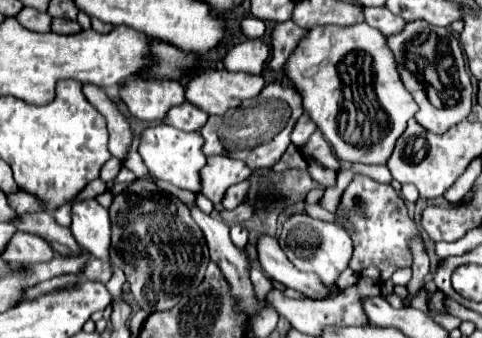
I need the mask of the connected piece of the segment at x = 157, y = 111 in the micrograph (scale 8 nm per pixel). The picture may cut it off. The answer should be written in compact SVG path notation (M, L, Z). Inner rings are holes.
M133 78L119 86L119 98L127 104L131 116L143 122L155 122L165 112L185 100L185 90L177 80Z

